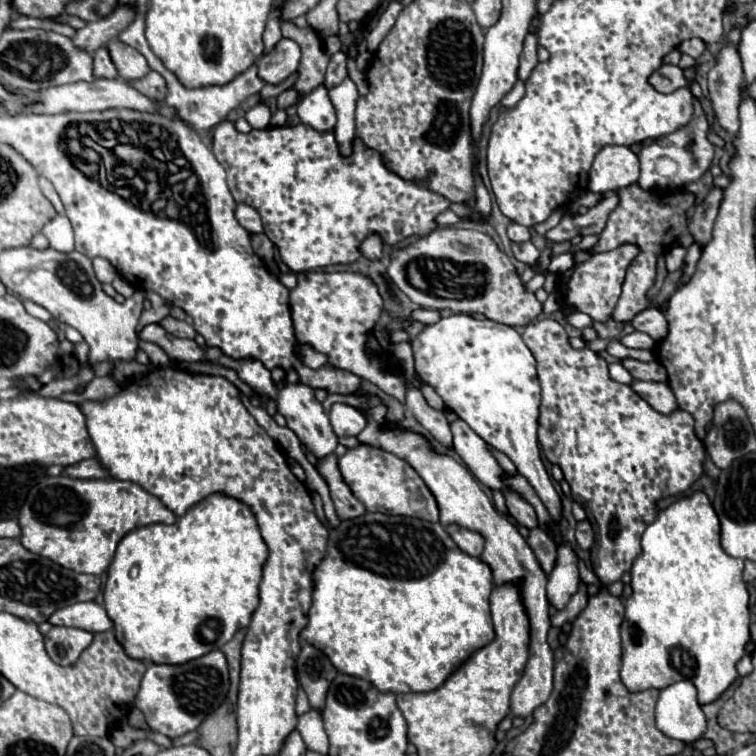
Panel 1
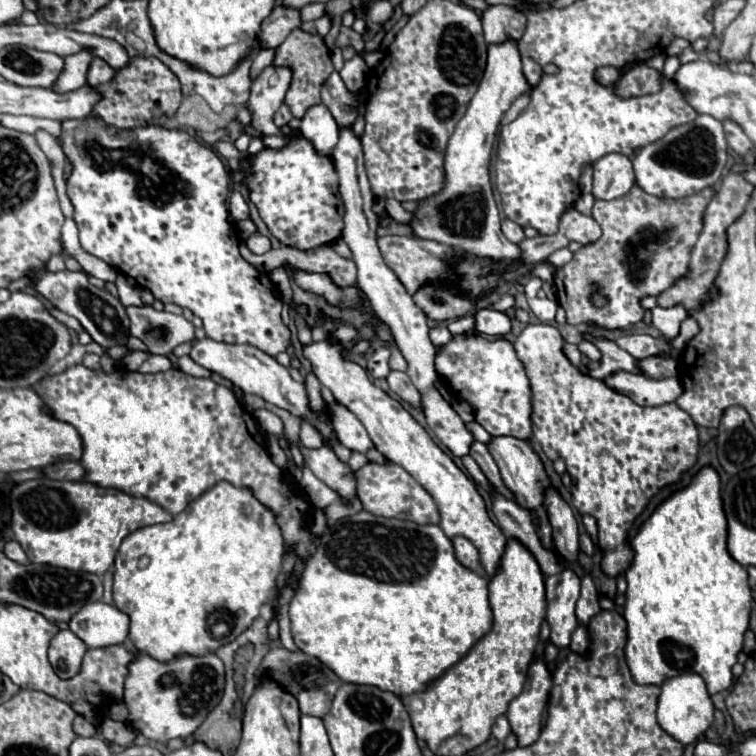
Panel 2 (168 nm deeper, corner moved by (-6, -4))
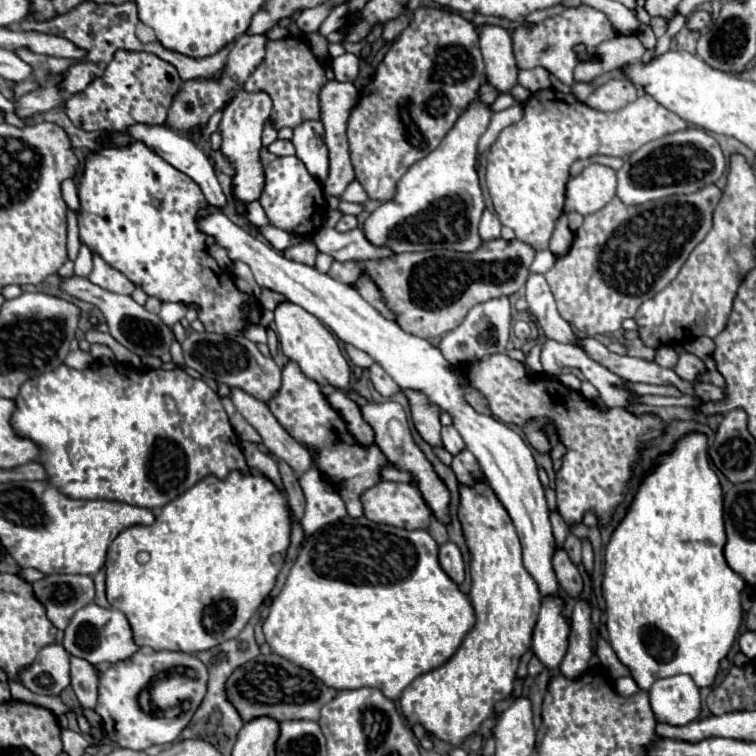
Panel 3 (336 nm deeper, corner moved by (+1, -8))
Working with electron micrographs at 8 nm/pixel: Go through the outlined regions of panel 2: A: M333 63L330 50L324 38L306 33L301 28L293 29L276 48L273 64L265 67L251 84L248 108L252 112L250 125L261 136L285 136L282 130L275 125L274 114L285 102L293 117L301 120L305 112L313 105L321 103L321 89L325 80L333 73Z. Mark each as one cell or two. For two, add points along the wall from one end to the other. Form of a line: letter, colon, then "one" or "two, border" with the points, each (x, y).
A: two, border (273, 65), (286, 65), (292, 71), (290, 85), (286, 90), (284, 101)

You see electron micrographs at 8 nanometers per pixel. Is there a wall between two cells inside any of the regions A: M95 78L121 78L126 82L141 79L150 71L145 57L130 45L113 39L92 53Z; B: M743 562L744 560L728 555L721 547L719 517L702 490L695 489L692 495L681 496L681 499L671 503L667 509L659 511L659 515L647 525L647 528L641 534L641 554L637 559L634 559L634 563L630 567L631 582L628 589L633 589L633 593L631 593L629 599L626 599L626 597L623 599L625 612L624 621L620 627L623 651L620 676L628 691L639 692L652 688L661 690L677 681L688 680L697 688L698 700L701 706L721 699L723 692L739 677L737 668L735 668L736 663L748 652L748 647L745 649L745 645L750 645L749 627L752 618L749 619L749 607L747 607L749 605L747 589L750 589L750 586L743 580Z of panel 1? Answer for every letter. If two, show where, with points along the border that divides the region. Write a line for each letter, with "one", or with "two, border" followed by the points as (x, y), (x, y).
A: two, border (106, 46), (110, 61), (116, 69), (118, 77)
B: one

